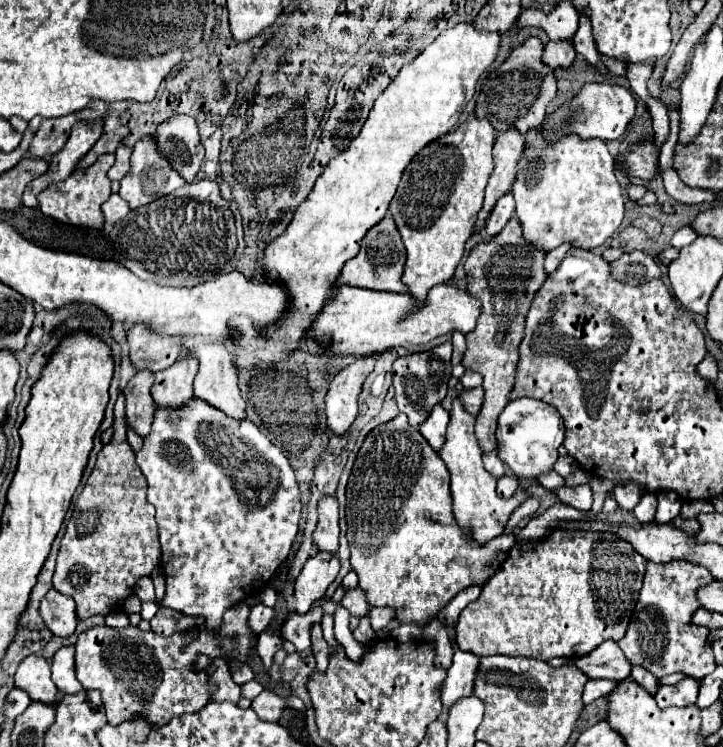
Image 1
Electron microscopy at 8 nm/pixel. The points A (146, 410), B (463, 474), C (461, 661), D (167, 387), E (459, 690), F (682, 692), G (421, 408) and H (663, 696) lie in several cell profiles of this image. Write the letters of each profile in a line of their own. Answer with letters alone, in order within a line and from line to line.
A
B
C E
D
F H
G

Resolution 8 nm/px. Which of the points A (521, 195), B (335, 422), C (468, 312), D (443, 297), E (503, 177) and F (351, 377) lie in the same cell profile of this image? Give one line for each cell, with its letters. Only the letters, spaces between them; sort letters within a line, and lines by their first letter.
A
B F
C D
E

